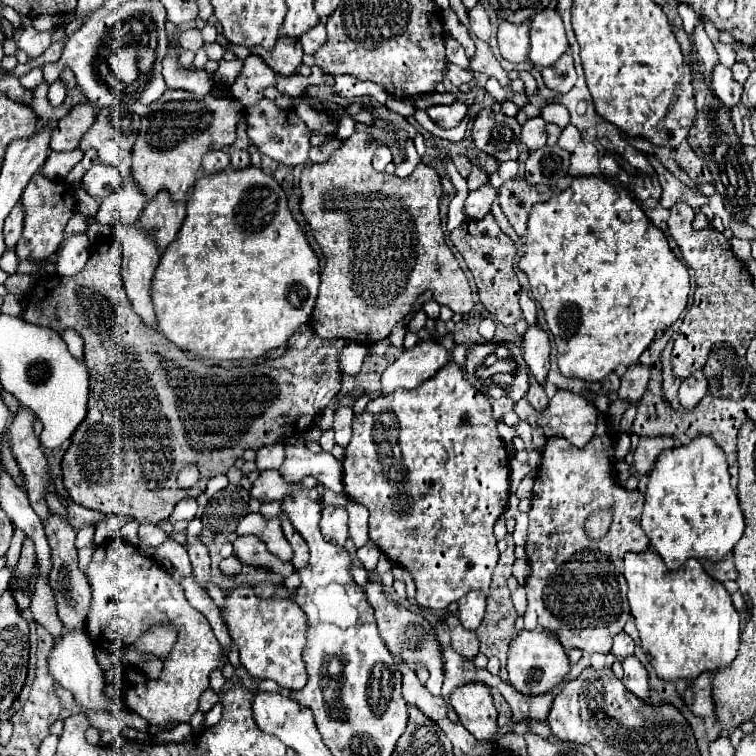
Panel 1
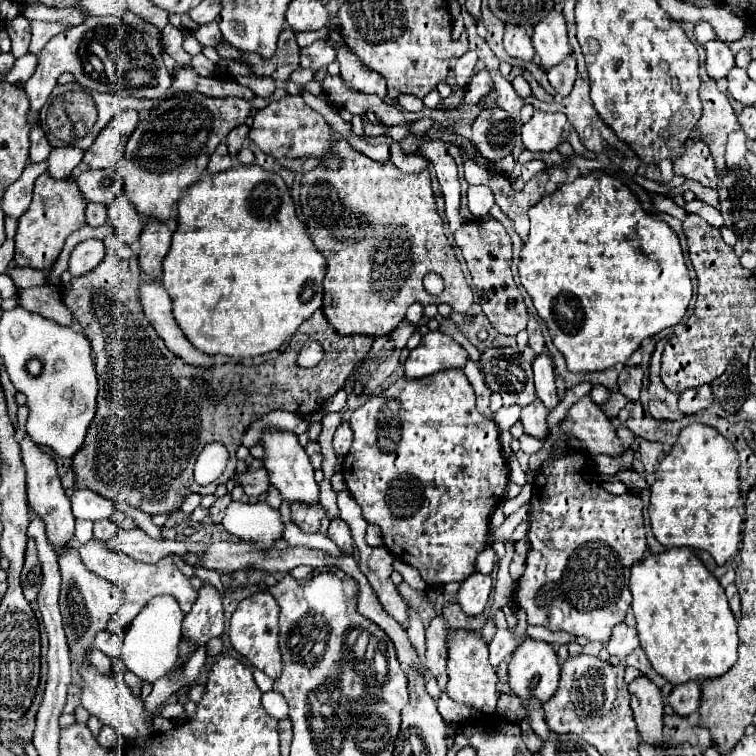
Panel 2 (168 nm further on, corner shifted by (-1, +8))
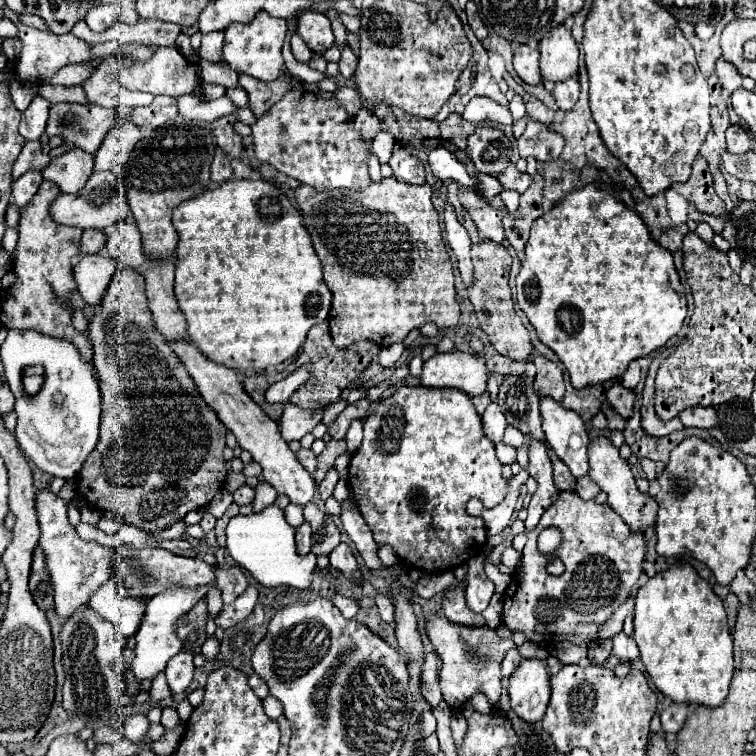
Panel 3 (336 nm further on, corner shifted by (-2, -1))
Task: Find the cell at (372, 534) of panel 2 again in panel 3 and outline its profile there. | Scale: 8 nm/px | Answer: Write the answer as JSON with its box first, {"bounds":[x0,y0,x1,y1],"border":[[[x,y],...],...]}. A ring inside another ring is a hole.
{"bounds":[378,546,398,566],"border":[[[378,546],[378,558],[382,560],[384,566],[392,566],[392,564],[398,562],[396,552],[392,548],[388,548],[388,546]]]}

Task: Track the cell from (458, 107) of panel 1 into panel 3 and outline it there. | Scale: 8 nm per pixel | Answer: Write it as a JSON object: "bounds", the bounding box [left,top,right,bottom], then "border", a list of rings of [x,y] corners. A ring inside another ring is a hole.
{"bounds":[462,98,512,124],"border":[[[472,98],[466,108],[464,108],[464,114],[462,118],[468,120],[468,122],[482,122],[482,120],[496,120],[500,124],[512,124],[512,120],[504,120],[504,110],[502,106],[498,106],[494,100],[490,98]]]}

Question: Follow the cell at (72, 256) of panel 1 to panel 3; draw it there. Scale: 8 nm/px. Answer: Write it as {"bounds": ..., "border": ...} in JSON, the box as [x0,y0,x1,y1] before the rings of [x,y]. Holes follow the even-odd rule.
{"bounds":[74,254,118,306],"border":[[[86,254],[74,266],[74,280],[84,302],[88,302],[90,306],[96,306],[100,302],[116,266],[118,264],[110,256],[102,254]]]}

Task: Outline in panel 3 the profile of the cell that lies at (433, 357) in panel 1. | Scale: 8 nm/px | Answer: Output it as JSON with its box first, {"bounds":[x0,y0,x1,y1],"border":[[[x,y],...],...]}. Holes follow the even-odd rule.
{"bounds":[420,350,488,396],"border":[[[452,350],[438,352],[422,366],[420,382],[430,388],[458,388],[470,396],[486,392],[488,370],[482,356]]]}

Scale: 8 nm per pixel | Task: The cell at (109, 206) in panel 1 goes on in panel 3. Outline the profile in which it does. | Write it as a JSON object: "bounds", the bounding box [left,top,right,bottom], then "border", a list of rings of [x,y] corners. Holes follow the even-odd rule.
{"bounds":[106,220,146,268],"border":[[[122,220],[108,230],[106,250],[120,266],[138,268],[146,260],[142,238],[134,220]]]}

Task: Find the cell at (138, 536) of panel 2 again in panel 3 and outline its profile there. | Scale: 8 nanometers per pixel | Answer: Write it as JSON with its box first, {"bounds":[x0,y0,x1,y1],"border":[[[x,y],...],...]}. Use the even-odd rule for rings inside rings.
{"bounds":[36,488,116,618],"border":[[[40,488],[36,494],[36,510],[38,510],[38,524],[40,524],[40,548],[46,556],[46,570],[50,574],[54,586],[54,610],[62,618],[68,618],[74,610],[82,608],[90,594],[106,582],[116,564],[116,550],[102,546],[98,542],[82,540],[76,528],[68,522],[68,504],[52,494],[48,488]]]}

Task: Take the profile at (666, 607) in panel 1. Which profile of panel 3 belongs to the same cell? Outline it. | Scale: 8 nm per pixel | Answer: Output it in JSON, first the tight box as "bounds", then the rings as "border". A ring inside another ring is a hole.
{"bounds":[634,564,734,706],"border":[[[674,564],[636,592],[634,640],[654,686],[672,702],[720,706],[734,676],[732,634],[722,600],[690,564]]]}

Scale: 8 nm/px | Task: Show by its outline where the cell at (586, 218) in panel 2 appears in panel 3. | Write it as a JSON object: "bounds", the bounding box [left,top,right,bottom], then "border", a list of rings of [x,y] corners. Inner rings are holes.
{"bounds":[516,184,688,388],"border":[[[594,184],[572,190],[532,224],[526,258],[516,276],[516,302],[536,328],[538,338],[562,360],[574,388],[620,378],[632,360],[650,354],[676,336],[688,312],[672,252],[652,240],[634,210]]]}

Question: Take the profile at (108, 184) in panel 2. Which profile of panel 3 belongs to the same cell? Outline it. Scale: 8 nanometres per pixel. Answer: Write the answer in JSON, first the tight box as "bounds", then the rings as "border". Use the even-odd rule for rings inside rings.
{"bounds":[52,172,130,230],"border":[[[94,172],[86,186],[76,192],[76,194],[62,194],[52,202],[52,218],[58,224],[68,224],[68,226],[78,226],[82,230],[86,228],[100,228],[106,230],[112,224],[118,224],[120,220],[130,216],[130,206],[124,196],[124,192],[118,188],[116,176],[112,172]]]}

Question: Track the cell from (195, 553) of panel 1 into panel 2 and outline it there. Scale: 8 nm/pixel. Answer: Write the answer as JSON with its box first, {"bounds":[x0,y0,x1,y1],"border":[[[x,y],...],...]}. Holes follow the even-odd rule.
{"bounds":[181,585,223,649],"border":[[[205,585],[199,591],[199,599],[195,601],[191,613],[185,615],[181,637],[195,643],[195,649],[205,645],[209,639],[219,637],[223,633],[223,605],[217,589],[213,585]]]}

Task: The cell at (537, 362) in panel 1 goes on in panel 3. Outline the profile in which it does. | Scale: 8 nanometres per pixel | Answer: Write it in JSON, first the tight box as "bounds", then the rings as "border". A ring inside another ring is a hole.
{"bounds":[540,396,588,478],"border":[[[540,396],[540,414],[546,442],[560,456],[576,478],[588,474],[588,432],[582,418],[548,396]]]}

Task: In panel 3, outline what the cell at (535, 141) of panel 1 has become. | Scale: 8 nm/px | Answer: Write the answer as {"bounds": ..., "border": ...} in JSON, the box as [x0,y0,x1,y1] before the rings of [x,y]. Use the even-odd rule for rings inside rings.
{"bounds":[518,122,564,162],"border":[[[528,122],[524,134],[518,138],[518,150],[522,158],[534,156],[540,162],[552,162],[562,154],[564,138],[558,132],[552,132],[546,124]]]}

